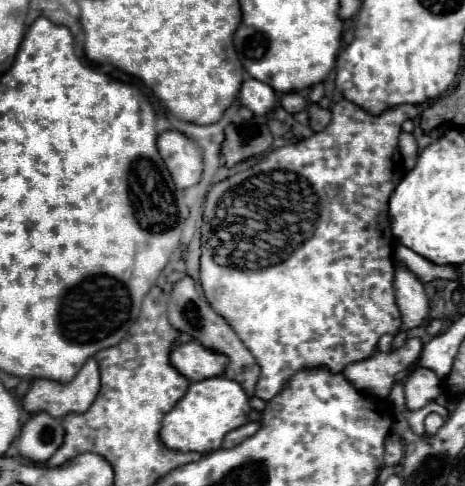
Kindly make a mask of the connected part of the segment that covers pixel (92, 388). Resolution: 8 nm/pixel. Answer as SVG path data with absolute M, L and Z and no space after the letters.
M94 358L86 360L72 382L60 384L56 380L34 378L28 394L24 396L24 408L28 412L48 410L54 418L62 418L70 412L84 412L94 402L100 390L100 370Z

